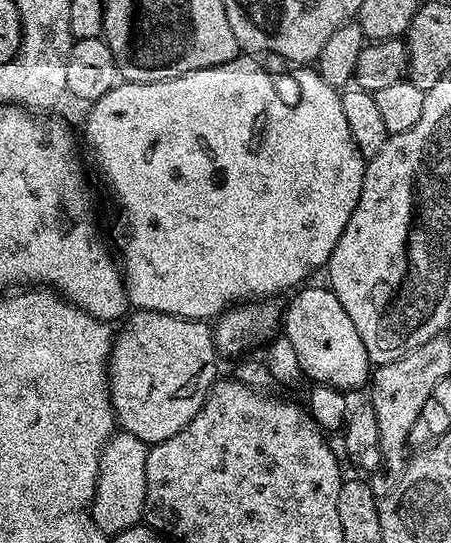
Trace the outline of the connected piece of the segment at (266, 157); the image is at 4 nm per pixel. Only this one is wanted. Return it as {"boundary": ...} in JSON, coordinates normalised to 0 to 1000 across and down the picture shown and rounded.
{"boundary":[[[532,105],[508,112],[499,120],[479,123],[457,123],[437,127],[428,134],[410,134],[401,142],[384,142],[366,149],[339,149],[337,153],[284,153],[266,149],[257,153],[233,179],[224,179],[213,190],[200,192],[193,212],[193,263],[202,269],[202,278],[211,284],[211,300],[220,306],[220,315],[228,320],[228,330],[237,335],[237,344],[246,350],[246,359],[255,365],[255,374],[264,379],[264,403],[273,409],[273,435],[264,440],[264,462],[268,471],[268,497],[273,503],[273,530],[282,536],[282,556],[293,567],[315,569],[319,573],[346,573],[348,576],[375,576],[404,587],[437,587],[443,591],[468,591],[494,578],[506,565],[537,562],[550,552],[583,554],[592,543],[610,543],[616,536],[643,538],[661,530],[665,523],[681,514],[698,497],[723,494],[729,473],[738,459],[747,459],[747,444],[756,444],[756,429],[765,429],[765,414],[774,414],[774,400],[783,400],[783,385],[792,385],[792,363],[800,363],[800,333],[805,331],[805,311],[809,295],[805,285],[792,274],[783,260],[783,245],[774,245],[774,230],[765,223],[765,206],[756,201],[756,173],[738,157],[729,157],[712,144],[705,129],[663,127],[654,138],[654,153],[663,158],[663,184],[654,192],[634,190],[619,177],[619,168],[610,162],[610,153],[601,147],[601,138],[572,116],[565,105]]]}

